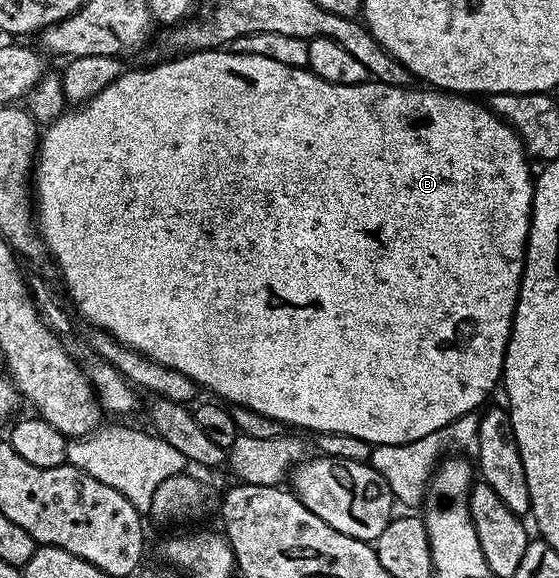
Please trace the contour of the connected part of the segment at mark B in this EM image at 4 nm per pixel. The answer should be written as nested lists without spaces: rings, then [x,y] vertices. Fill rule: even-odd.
[[[217,48],[217,49],[214,49],[214,50],[198,50],[198,51],[195,51],[195,52],[188,52],[188,53],[185,53],[185,54],[184,54],[184,55],[183,55],[183,56],[176,56],[176,59],[174,59],[174,60],[173,60],[173,62],[160,62],[160,63],[158,63],[158,64],[157,64],[157,66],[152,66],[152,67],[150,67],[150,68],[149,68],[149,70],[130,70],[130,68],[128,68],[128,69],[125,69],[125,70],[124,70],[124,71],[123,71],[123,73],[122,73],[122,74],[121,74],[121,76],[120,76],[120,77],[119,77],[119,78],[117,78],[117,79],[116,79],[116,81],[115,81],[115,82],[112,82],[112,83],[110,83],[110,84],[109,84],[109,86],[108,86],[108,87],[106,87],[106,88],[104,88],[104,89],[102,89],[102,90],[101,90],[101,91],[100,91],[100,92],[98,92],[98,94],[97,94],[97,95],[96,95],[96,96],[94,96],[94,97],[93,97],[93,98],[92,98],[92,99],[90,99],[90,100],[89,100],[89,101],[88,101],[88,102],[87,102],[87,103],[86,103],[86,104],[80,104],[80,105],[77,105],[77,106],[76,106],[76,107],[75,107],[75,108],[68,108],[68,109],[65,109],[65,110],[64,110],[64,112],[63,112],[63,114],[62,114],[62,115],[61,115],[61,116],[60,116],[60,117],[58,117],[58,118],[56,118],[56,119],[54,119],[54,120],[53,120],[53,121],[52,121],[52,122],[51,122],[51,123],[50,123],[50,125],[49,125],[49,126],[48,126],[48,127],[47,127],[47,129],[45,129],[45,130],[44,130],[44,131],[43,131],[43,134],[42,134],[42,137],[41,137],[41,138],[40,138],[40,139],[39,139],[39,142],[38,142],[38,153],[37,153],[37,155],[36,155],[36,161],[35,161],[35,163],[34,163],[34,214],[35,214],[35,217],[36,217],[36,218],[37,218],[37,219],[38,219],[38,233],[39,233],[39,235],[40,235],[40,237],[41,237],[41,239],[42,239],[42,241],[43,241],[43,243],[44,243],[44,248],[45,248],[45,251],[47,251],[47,253],[48,253],[48,254],[49,254],[49,255],[50,255],[50,258],[51,258],[51,254],[52,254],[52,258],[53,258],[53,260],[54,260],[54,261],[56,261],[56,266],[57,266],[57,268],[58,268],[58,269],[60,269],[60,278],[61,278],[61,280],[62,280],[62,281],[64,281],[64,286],[65,286],[65,288],[66,288],[66,289],[68,289],[68,294],[69,294],[69,296],[70,296],[70,297],[72,297],[72,302],[73,302],[73,304],[74,304],[74,305],[76,305],[76,310],[77,310],[77,312],[78,312],[78,313],[80,313],[80,314],[81,314],[81,316],[82,316],[82,317],[84,317],[84,318],[85,318],[85,320],[86,320],[86,321],[88,321],[88,323],[87,323],[87,325],[88,325],[88,326],[89,326],[89,327],[92,327],[92,328],[95,328],[95,329],[98,329],[98,330],[105,330],[105,332],[106,332],[106,333],[107,333],[107,334],[111,334],[111,335],[112,335],[112,337],[114,337],[114,338],[117,338],[117,340],[118,340],[118,341],[120,341],[120,342],[124,342],[124,343],[125,343],[125,345],[127,345],[127,346],[129,346],[129,347],[130,347],[130,348],[134,348],[134,349],[135,349],[135,350],[137,350],[137,351],[138,351],[138,352],[139,352],[139,353],[140,353],[140,354],[148,354],[148,355],[150,355],[150,357],[152,357],[152,358],[153,358],[153,359],[154,359],[154,360],[158,360],[158,364],[166,364],[166,365],[167,365],[167,366],[169,366],[169,367],[170,367],[170,368],[174,368],[174,369],[175,369],[175,370],[177,370],[177,371],[178,371],[178,372],[182,372],[182,373],[183,373],[183,374],[185,374],[185,375],[186,375],[186,376],[190,376],[190,380],[194,380],[194,381],[195,381],[195,382],[196,382],[196,384],[197,384],[197,387],[200,387],[200,388],[203,388],[203,389],[204,389],[204,386],[205,386],[205,388],[206,388],[206,389],[208,389],[208,390],[213,390],[213,392],[214,392],[214,393],[216,393],[216,394],[217,394],[217,395],[216,395],[216,394],[213,394],[213,395],[215,395],[215,397],[216,397],[216,398],[217,398],[217,399],[220,399],[220,400],[223,400],[223,401],[224,401],[224,402],[225,402],[225,403],[228,403],[228,402],[233,402],[233,404],[232,404],[232,403],[228,403],[228,404],[231,404],[231,405],[232,405],[232,406],[233,406],[233,407],[236,407],[236,406],[245,406],[245,408],[246,408],[246,409],[248,409],[248,410],[253,410],[253,412],[254,412],[254,413],[256,413],[256,414],[261,414],[261,416],[262,416],[262,417],[264,417],[264,418],[273,418],[273,420],[274,420],[274,421],[276,421],[276,422],[285,422],[285,424],[286,424],[286,425],[288,425],[288,426],[301,426],[301,428],[302,428],[302,429],[304,429],[304,430],[321,430],[321,432],[322,432],[322,433],[324,433],[324,434],[345,434],[345,436],[346,436],[346,437],[348,437],[348,438],[357,438],[357,440],[358,440],[358,441],[360,441],[360,442],[368,442],[368,443],[367,443],[367,444],[371,444],[371,445],[372,445],[372,446],[393,446],[393,445],[394,445],[394,444],[406,444],[406,443],[407,443],[407,442],[413,442],[413,441],[414,441],[414,440],[422,440],[422,436],[430,436],[430,432],[438,432],[438,431],[439,431],[439,430],[441,430],[441,428],[443,428],[443,426],[448,426],[448,425],[449,425],[449,424],[451,424],[451,423],[452,423],[452,422],[453,422],[453,421],[454,421],[454,420],[458,420],[458,419],[459,419],[459,418],[460,418],[460,417],[461,417],[461,416],[463,416],[463,415],[464,415],[464,414],[470,414],[470,413],[473,413],[473,412],[476,412],[476,411],[479,411],[479,410],[480,410],[480,409],[481,409],[481,408],[480,408],[480,407],[479,407],[479,406],[480,406],[480,405],[482,405],[482,404],[483,404],[483,402],[484,402],[484,401],[486,401],[486,400],[487,400],[487,398],[488,398],[488,393],[490,393],[490,392],[491,392],[491,390],[492,390],[492,389],[494,389],[494,388],[495,388],[495,386],[496,386],[496,389],[497,389],[497,386],[498,386],[498,383],[499,383],[499,382],[500,382],[500,381],[501,381],[501,378],[502,378],[502,375],[503,375],[503,372],[504,372],[504,357],[505,357],[505,356],[506,356],[506,348],[507,348],[507,347],[508,347],[508,337],[509,337],[509,336],[510,336],[510,332],[511,332],[511,331],[512,331],[512,317],[513,317],[513,316],[514,316],[514,312],[515,312],[515,311],[516,311],[516,297],[518,297],[518,296],[519,296],[519,294],[520,294],[520,277],[522,277],[522,275],[524,275],[524,251],[525,251],[525,250],[527,250],[527,249],[528,249],[528,229],[529,229],[529,228],[530,228],[530,224],[531,224],[531,223],[532,223],[532,187],[533,187],[533,183],[532,183],[532,182],[531,182],[531,181],[530,181],[530,174],[529,174],[529,178],[528,178],[528,165],[530,165],[530,162],[529,162],[529,159],[528,159],[528,158],[527,158],[527,157],[526,157],[526,155],[525,155],[525,153],[524,153],[524,145],[522,145],[522,143],[520,143],[520,137],[518,137],[518,136],[517,136],[517,135],[516,135],[516,133],[514,133],[514,131],[512,131],[512,128],[511,128],[511,126],[509,126],[509,125],[508,125],[508,123],[507,123],[507,122],[505,122],[505,121],[504,121],[504,119],[503,119],[503,118],[499,118],[499,116],[498,116],[498,115],[497,115],[497,114],[496,114],[496,113],[495,113],[495,112],[493,112],[493,110],[490,110],[490,109],[488,109],[488,107],[487,107],[487,105],[485,105],[485,103],[484,103],[484,102],[483,102],[483,101],[480,101],[480,100],[473,100],[473,99],[472,99],[472,98],[471,98],[471,97],[468,97],[468,96],[461,96],[461,95],[459,95],[459,94],[453,94],[453,93],[451,93],[451,92],[445,92],[445,91],[443,91],[443,90],[437,90],[437,89],[435,89],[435,88],[420,88],[420,89],[424,89],[424,90],[416,90],[416,89],[417,89],[417,88],[413,88],[413,87],[412,87],[412,86],[391,86],[391,85],[390,85],[390,84],[382,84],[382,83],[381,83],[381,82],[378,82],[378,81],[375,81],[375,80],[369,80],[369,81],[367,81],[367,82],[363,82],[363,83],[362,83],[362,84],[354,84],[354,85],[353,85],[353,86],[351,86],[351,85],[350,85],[350,84],[330,84],[330,83],[329,83],[329,82],[327,82],[327,81],[326,81],[326,80],[322,80],[322,79],[321,79],[321,78],[319,78],[319,76],[317,76],[317,75],[316,75],[316,74],[314,74],[314,73],[312,73],[312,71],[311,71],[311,70],[309,70],[309,69],[307,69],[307,68],[301,68],[301,67],[299,67],[299,66],[287,66],[287,65],[286,65],[286,64],[278,64],[278,60],[270,60],[270,59],[269,59],[269,58],[267,58],[267,57],[266,57],[266,56],[250,56],[250,55],[249,55],[249,54],[235,54],[235,53],[234,53],[234,52],[233,52],[233,51],[232,51],[232,49],[231,49],[231,48]]]

